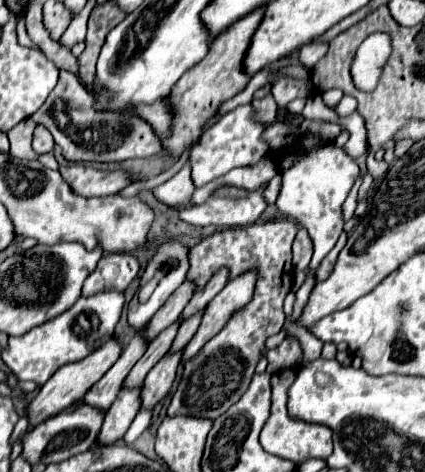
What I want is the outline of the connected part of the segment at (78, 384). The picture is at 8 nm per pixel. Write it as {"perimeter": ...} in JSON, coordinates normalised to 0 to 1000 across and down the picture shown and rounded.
{"perimeter":[[[266,712],[261,720],[252,720],[247,729],[238,729],[228,742],[219,742],[219,750],[200,754],[195,763],[181,763],[181,767],[167,767],[167,771],[144,775],[144,780],[120,797],[120,805],[96,818],[92,835],[87,835],[87,839],[78,843],[78,852],[68,856],[68,864],[64,864],[68,894],[87,903],[87,898],[106,894],[111,886],[129,881],[134,873],[144,873],[148,864],[167,860],[172,852],[191,847],[191,843],[200,839],[200,831],[205,831],[205,826],[256,784],[256,775],[280,758],[280,750],[285,750],[285,729],[280,729],[275,716]]]}

